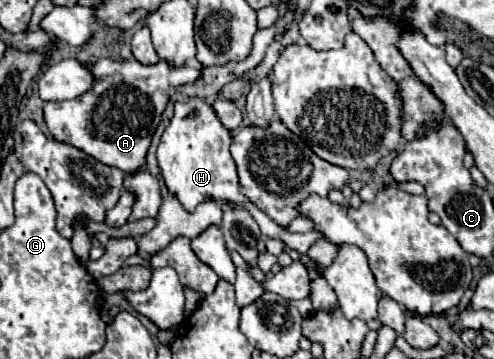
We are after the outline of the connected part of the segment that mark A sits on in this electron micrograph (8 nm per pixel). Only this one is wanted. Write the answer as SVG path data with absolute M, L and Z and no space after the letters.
M105 57L91 63L89 71L93 73L93 79L95 79L93 87L87 93L79 95L79 99L45 103L45 107L43 107L45 123L57 141L69 143L69 145L85 151L87 155L95 157L97 161L117 167L125 173L135 173L145 165L147 149L151 145L151 135L153 135L155 127L159 125L165 105L169 101L169 87L173 91L175 87L195 81L201 75L199 69L189 67L189 65L175 67L175 65L169 65L167 61L159 61L155 65L143 65L135 59L125 61L125 59L105 59Z

